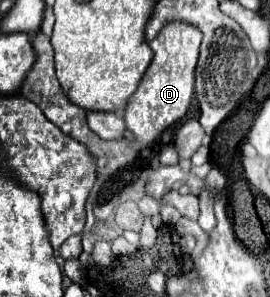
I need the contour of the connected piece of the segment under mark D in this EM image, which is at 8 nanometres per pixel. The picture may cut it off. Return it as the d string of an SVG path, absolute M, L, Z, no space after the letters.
M167 23L153 41L149 41L149 47L153 51L153 61L147 67L139 89L133 93L133 97L127 103L125 109L125 123L127 129L133 133L135 139L139 139L143 145L151 145L159 139L159 135L185 117L191 97L193 97L193 73L199 57L199 45L201 45L201 31L195 25L189 23Z

